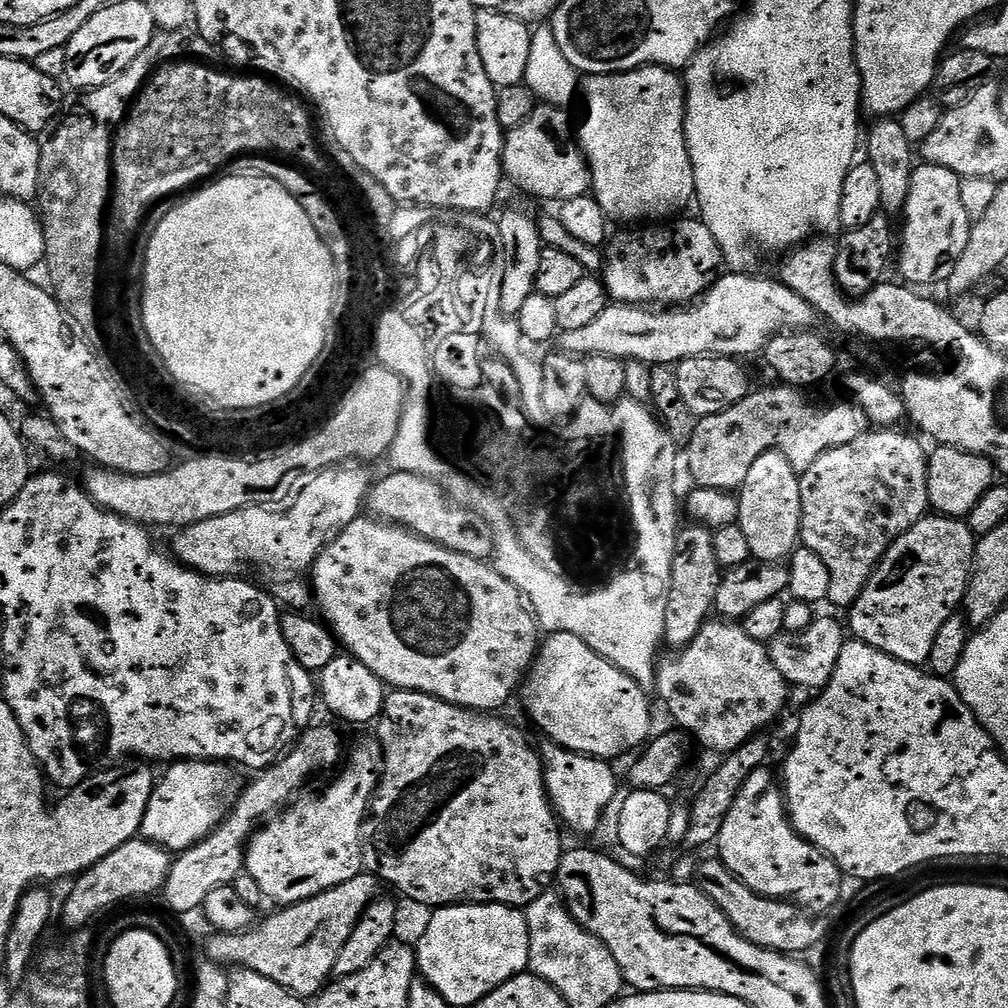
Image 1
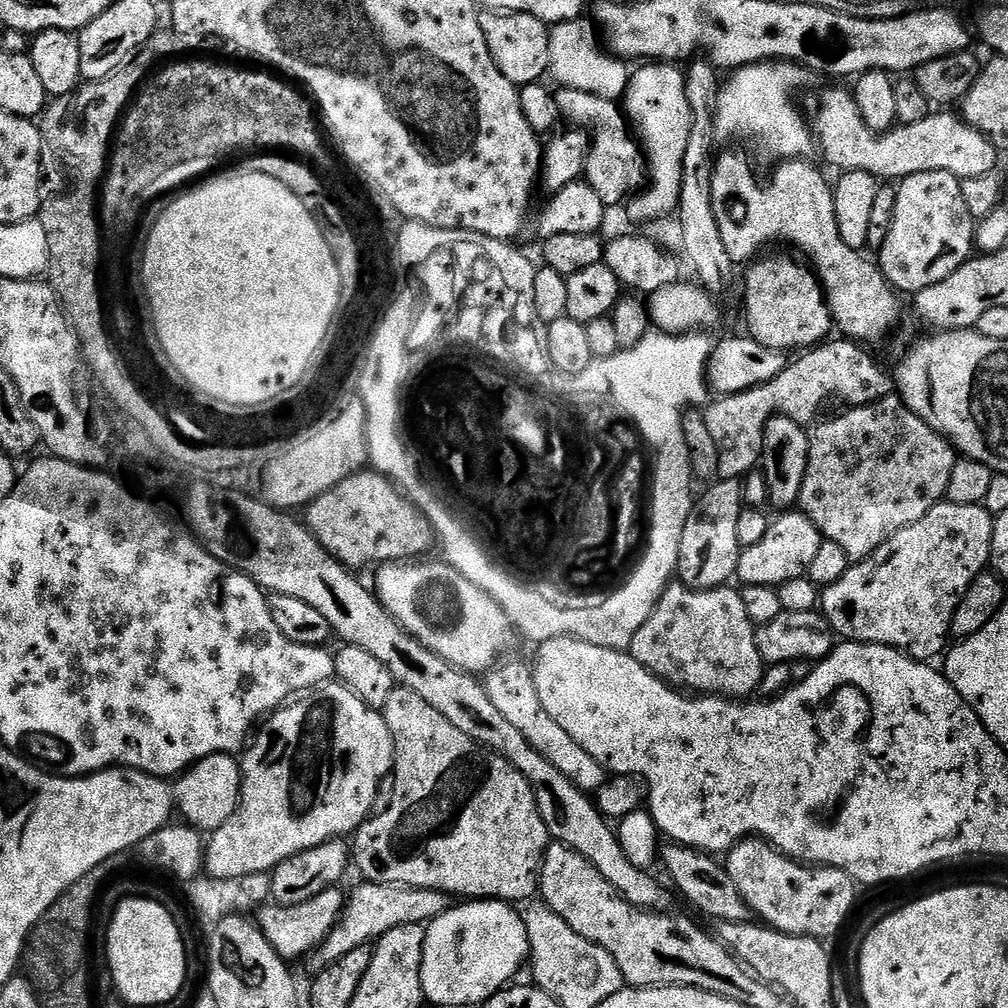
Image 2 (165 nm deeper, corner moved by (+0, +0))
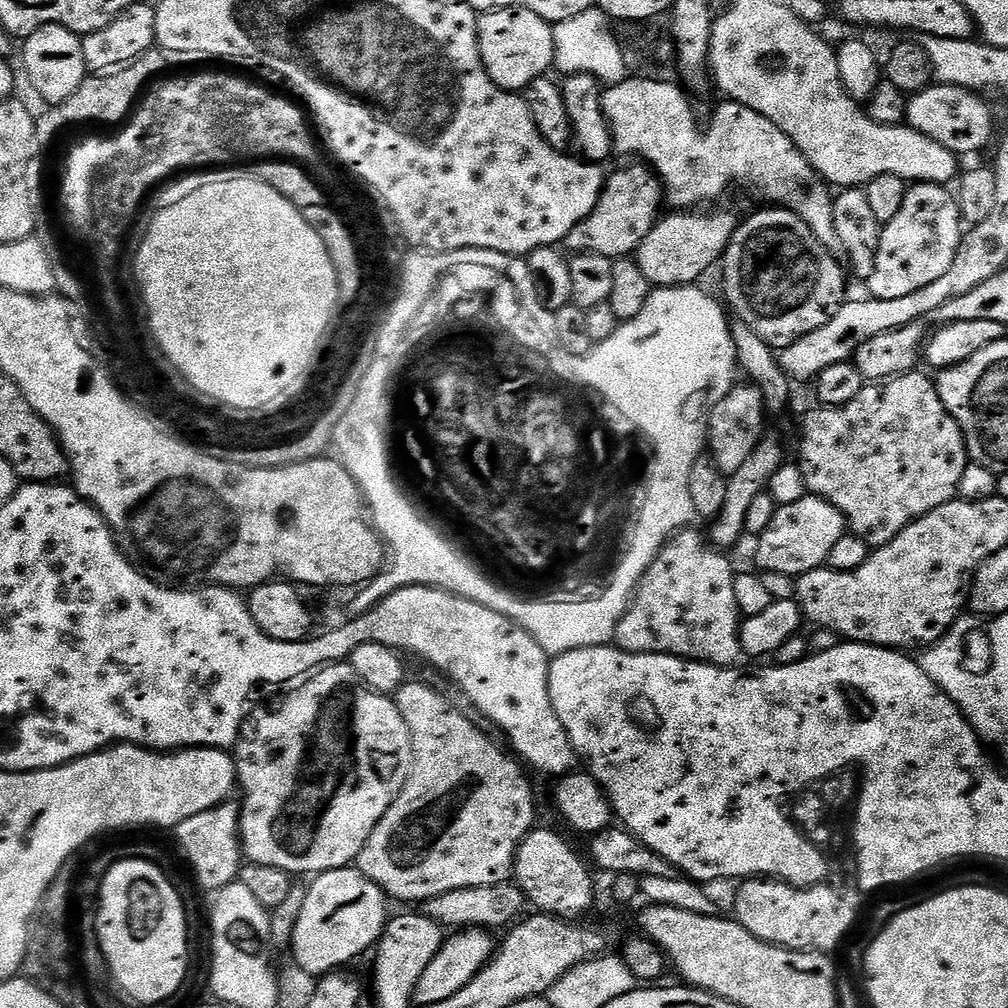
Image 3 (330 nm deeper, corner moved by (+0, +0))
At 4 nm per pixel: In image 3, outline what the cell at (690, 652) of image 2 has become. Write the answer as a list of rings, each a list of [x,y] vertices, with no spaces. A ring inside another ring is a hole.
[[[681,530],[664,543],[664,549],[636,583],[636,590],[628,609],[616,627],[615,643],[624,652],[657,652],[667,656],[682,656],[685,660],[697,660],[700,664],[713,664],[719,668],[739,665],[740,625],[742,617],[738,602],[734,602],[734,582],[737,573],[723,551],[712,547],[700,532]]]

